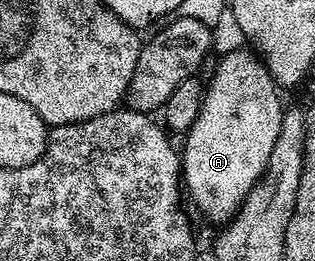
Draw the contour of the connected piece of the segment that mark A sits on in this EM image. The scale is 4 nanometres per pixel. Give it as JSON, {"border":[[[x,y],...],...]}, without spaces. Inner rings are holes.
{"border":[[[240,49],[227,52],[218,59],[205,89],[203,109],[199,109],[199,117],[195,117],[195,125],[191,125],[191,129],[184,132],[185,151],[183,147],[180,157],[183,185],[188,196],[190,193],[197,202],[198,209],[211,222],[224,225],[240,209],[247,193],[251,193],[255,184],[264,177],[271,161],[271,149],[275,149],[275,141],[283,125],[286,108],[281,107],[281,99],[277,96],[279,88],[273,80],[273,74],[266,69],[264,63],[252,50]]]}

